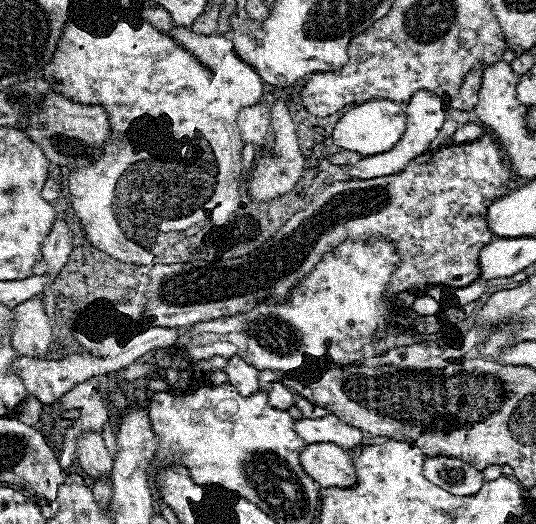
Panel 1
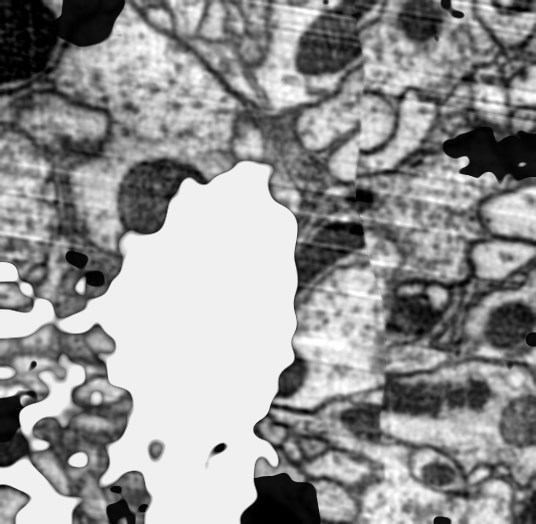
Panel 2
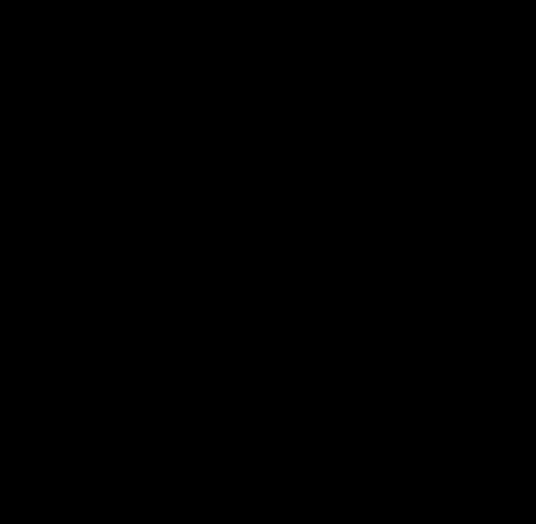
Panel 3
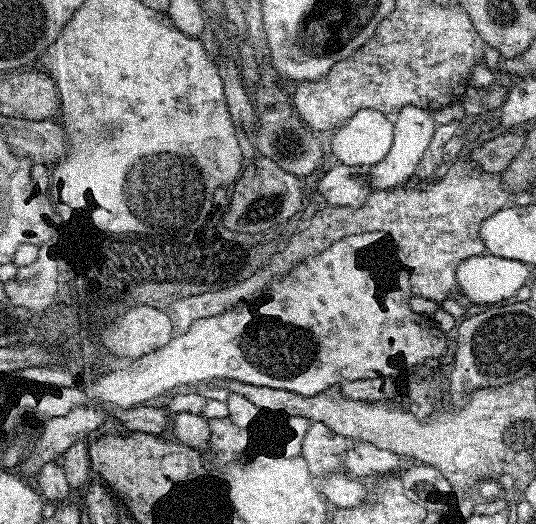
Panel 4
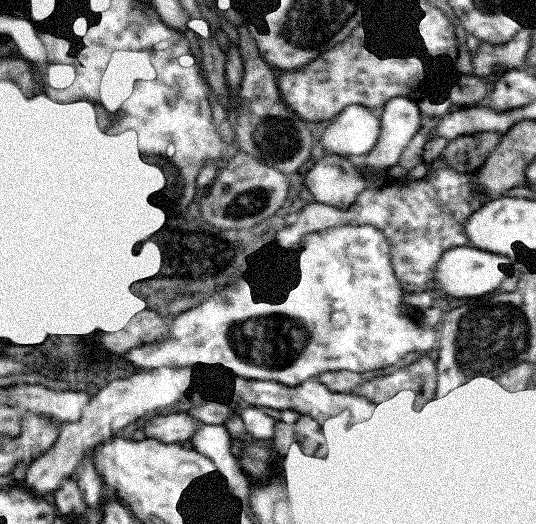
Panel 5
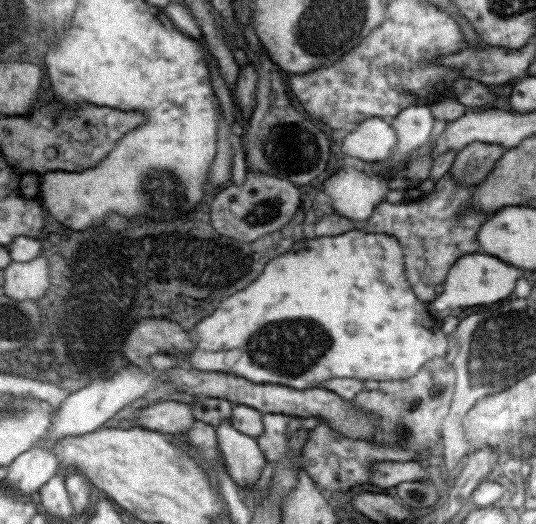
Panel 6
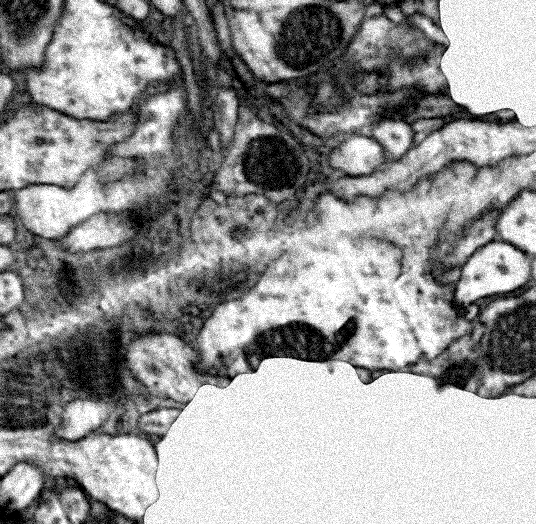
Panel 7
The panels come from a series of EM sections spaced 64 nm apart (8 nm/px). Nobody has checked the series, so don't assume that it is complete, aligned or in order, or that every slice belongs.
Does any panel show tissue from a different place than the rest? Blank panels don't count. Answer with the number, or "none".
none

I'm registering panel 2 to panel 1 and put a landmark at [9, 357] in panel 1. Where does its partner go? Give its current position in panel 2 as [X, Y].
[16, 357]

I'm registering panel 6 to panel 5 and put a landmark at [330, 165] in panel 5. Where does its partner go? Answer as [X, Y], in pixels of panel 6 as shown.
[344, 173]

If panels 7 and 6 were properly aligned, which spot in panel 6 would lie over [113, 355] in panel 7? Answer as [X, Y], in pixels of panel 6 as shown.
[118, 347]

